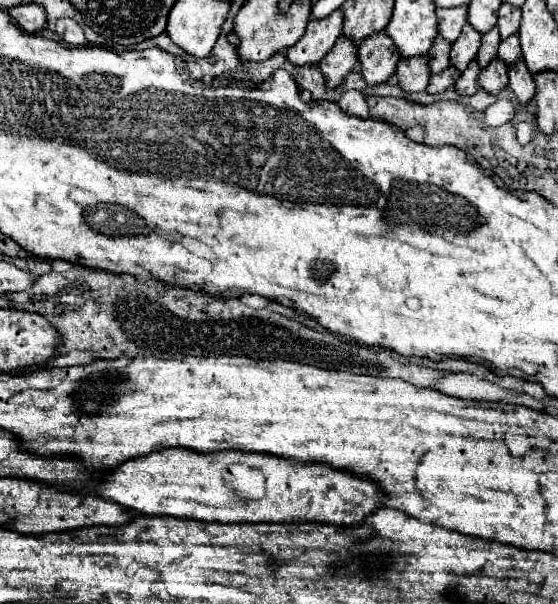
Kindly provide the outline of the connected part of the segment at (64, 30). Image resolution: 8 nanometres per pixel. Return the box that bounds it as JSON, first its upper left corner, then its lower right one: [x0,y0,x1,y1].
[54,19,86,47]

